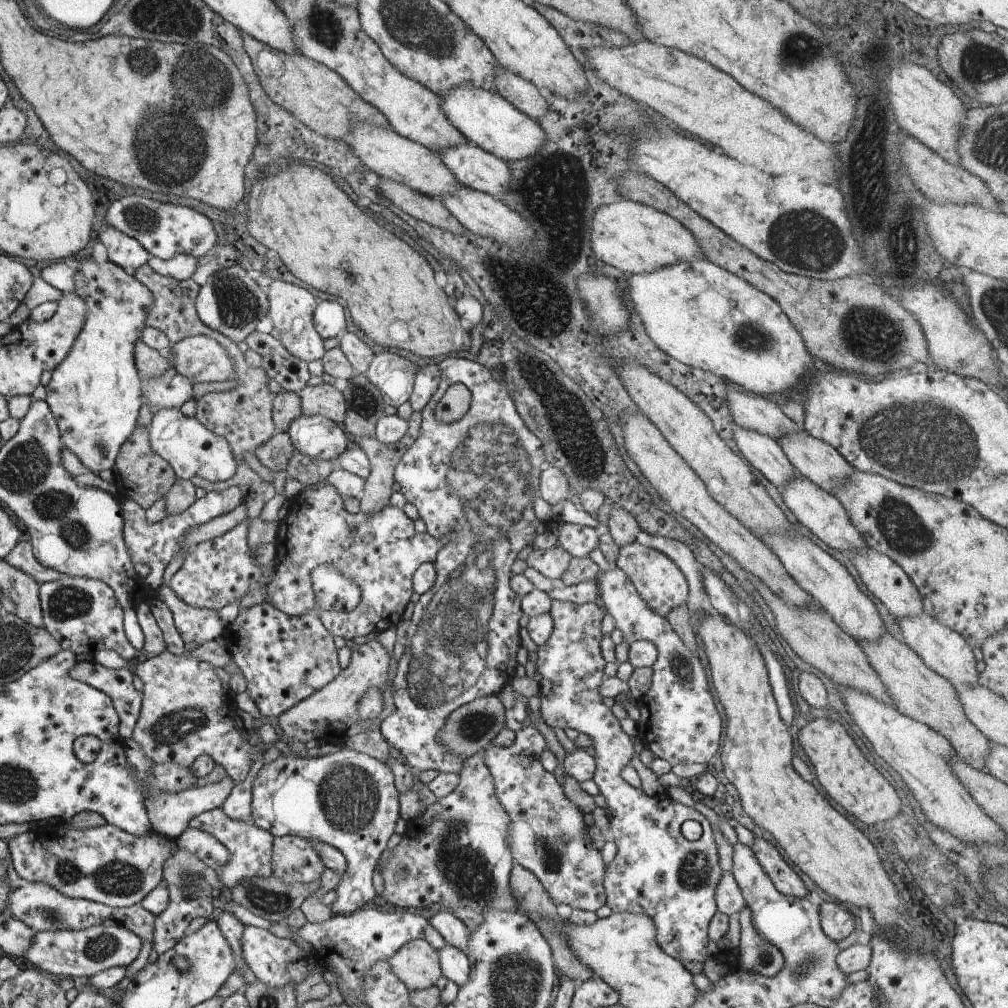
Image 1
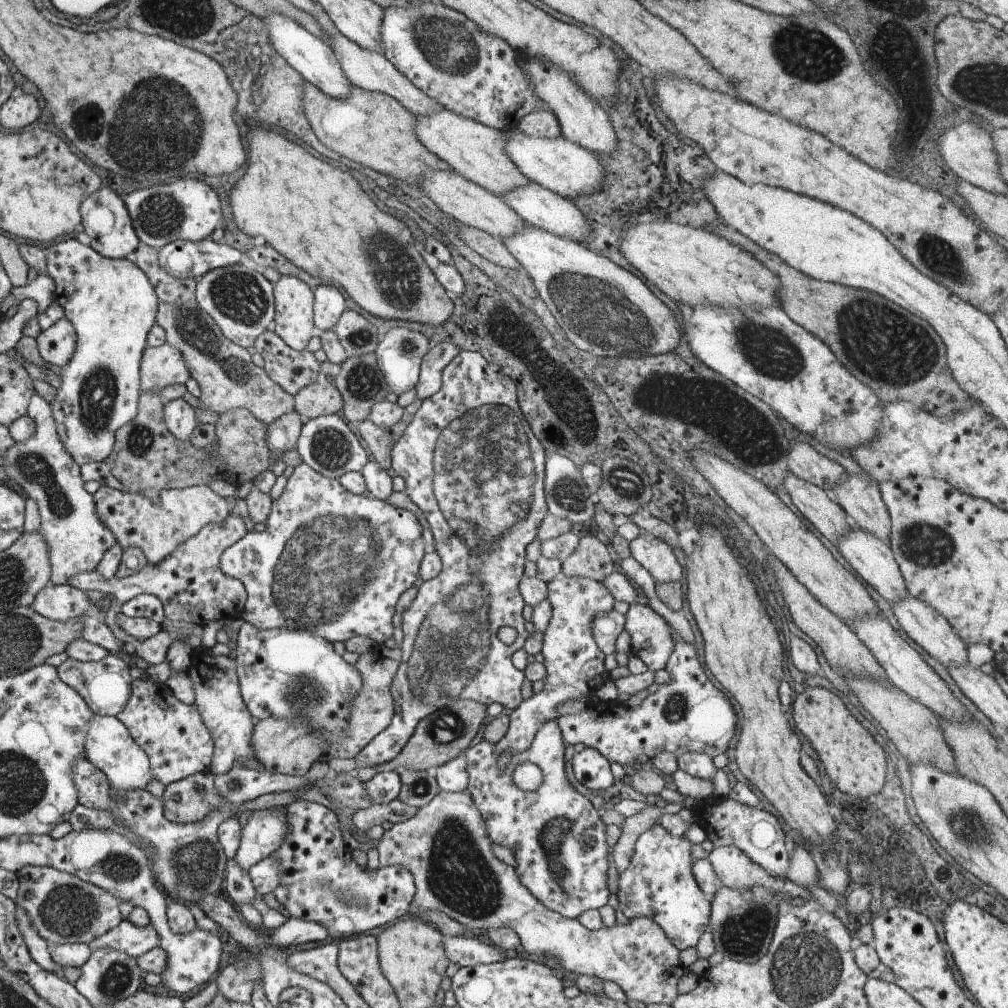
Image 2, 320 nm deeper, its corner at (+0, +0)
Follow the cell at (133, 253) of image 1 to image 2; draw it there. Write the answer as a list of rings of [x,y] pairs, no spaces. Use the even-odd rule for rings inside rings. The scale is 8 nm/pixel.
[[[102,185],[81,204],[81,223],[86,236],[90,238],[90,246],[97,249],[102,256],[111,259],[127,258],[140,244],[140,237],[133,227],[133,220],[129,215],[129,209],[124,206],[122,198],[112,188]]]

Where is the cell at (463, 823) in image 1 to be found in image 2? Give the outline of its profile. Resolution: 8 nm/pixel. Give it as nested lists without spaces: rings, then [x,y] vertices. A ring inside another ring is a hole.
[[[467,789],[462,792],[449,793],[446,791],[439,790],[438,794],[430,801],[426,806],[420,807],[419,812],[409,820],[401,823],[394,823],[392,828],[385,830],[380,843],[377,847],[379,852],[379,866],[389,867],[398,865],[399,867],[404,867],[409,869],[413,873],[413,880],[416,882],[416,894],[414,895],[412,905],[409,907],[410,913],[416,916],[416,913],[420,911],[438,911],[441,913],[446,913],[451,919],[458,921],[460,924],[467,926],[468,928],[476,928],[476,930],[486,930],[487,932],[492,929],[499,929],[502,927],[508,927],[517,932],[519,939],[521,940],[520,946],[528,952],[528,954],[536,954],[536,956],[546,956],[546,958],[554,958],[558,960],[560,964],[560,973],[576,973],[588,974],[590,976],[595,976],[601,978],[603,981],[612,981],[618,984],[620,988],[626,993],[628,1000],[639,1000],[644,1002],[644,1004],[667,1004],[671,1006],[671,1002],[680,993],[679,990],[679,980],[681,978],[688,978],[689,971],[684,967],[680,961],[679,950],[667,939],[665,932],[655,923],[651,918],[646,917],[636,917],[635,919],[630,919],[626,924],[618,925],[614,927],[607,928],[602,927],[598,930],[591,931],[585,926],[582,926],[578,922],[578,919],[567,919],[557,912],[548,910],[539,900],[534,898],[534,895],[521,883],[518,878],[515,867],[504,864],[501,860],[498,860],[494,856],[493,850],[491,849],[491,840],[488,836],[488,831],[486,828],[486,823],[472,800],[470,793]]]

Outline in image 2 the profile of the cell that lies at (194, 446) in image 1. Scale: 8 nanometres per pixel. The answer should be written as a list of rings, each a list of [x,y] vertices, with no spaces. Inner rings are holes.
[[[182,398],[164,403],[164,417],[170,432],[182,441],[189,440],[198,423],[192,406]]]

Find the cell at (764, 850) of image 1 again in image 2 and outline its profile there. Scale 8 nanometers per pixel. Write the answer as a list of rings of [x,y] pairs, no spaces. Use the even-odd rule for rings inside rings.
[[[712,796],[696,802],[691,809],[693,820],[704,829],[715,847],[734,845],[743,850],[755,863],[762,865],[772,876],[787,876],[789,855],[783,824],[770,811],[749,807],[727,797]]]

